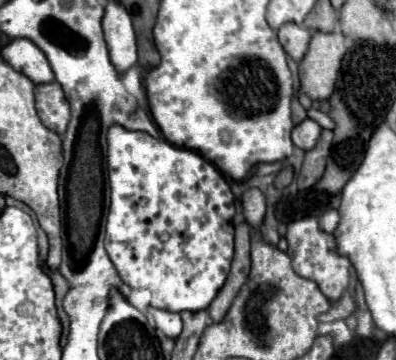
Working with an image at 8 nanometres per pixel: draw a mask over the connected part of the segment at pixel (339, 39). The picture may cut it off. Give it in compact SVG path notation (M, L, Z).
M315 32L307 56L299 62L301 88L311 100L327 100L335 88L341 60L347 52L341 32Z

